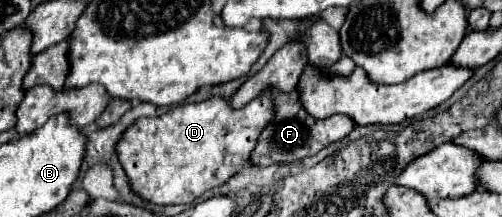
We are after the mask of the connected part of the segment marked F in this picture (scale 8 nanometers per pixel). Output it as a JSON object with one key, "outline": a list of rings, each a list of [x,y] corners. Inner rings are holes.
{"outline":[[[297,91],[273,95],[273,109],[275,109],[273,121],[269,121],[267,127],[261,131],[257,147],[251,151],[251,163],[259,167],[277,165],[277,163],[293,163],[309,155],[315,155],[329,143],[335,143],[347,137],[355,127],[355,123],[349,117],[339,117],[339,115],[331,115],[327,119],[311,117],[303,109]]]}

